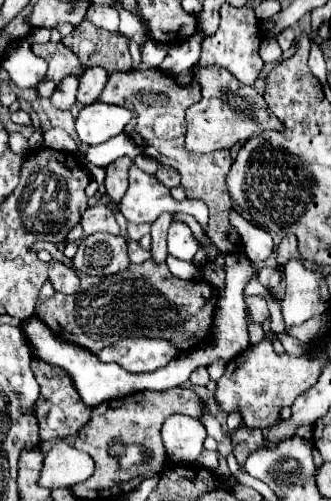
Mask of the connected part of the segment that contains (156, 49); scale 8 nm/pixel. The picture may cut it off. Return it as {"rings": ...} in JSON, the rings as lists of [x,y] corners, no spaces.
{"rings":[[[149,40],[149,42],[141,48],[141,58],[143,58],[143,62],[145,62],[147,66],[157,68],[157,66],[163,62],[163,58],[167,56],[167,52],[169,52],[169,46],[165,46],[165,44],[161,44],[161,42]]]}

